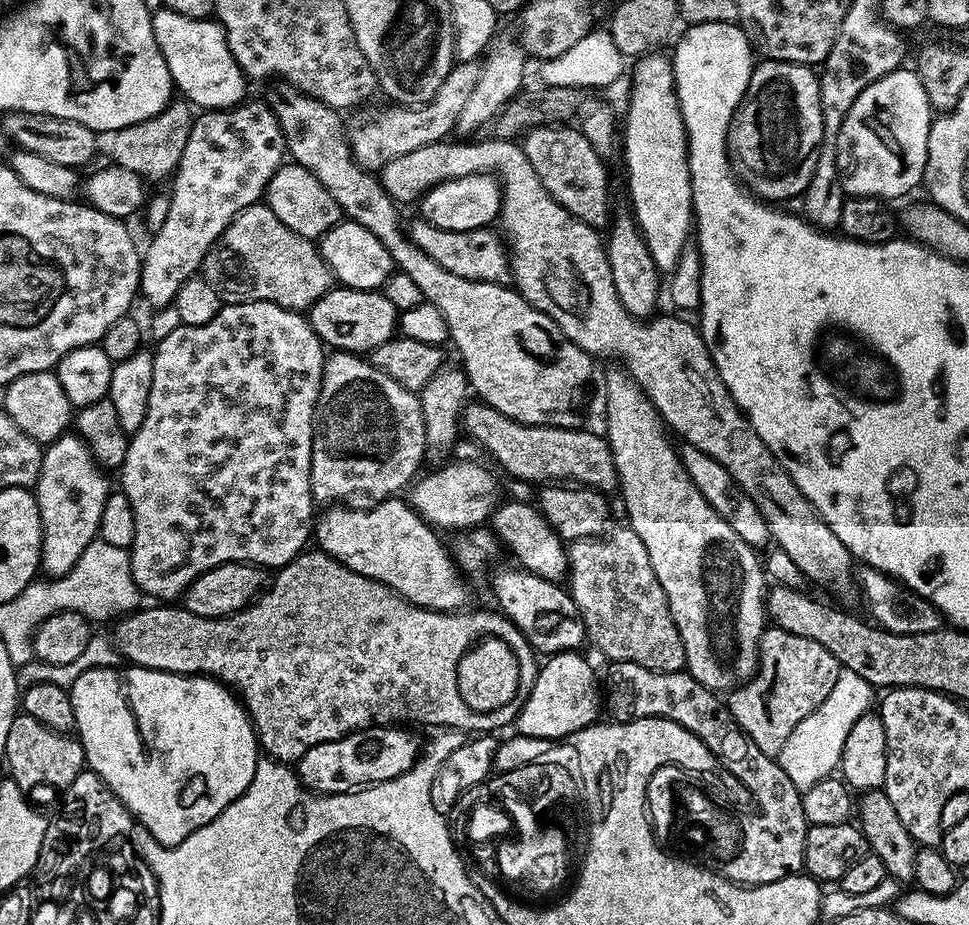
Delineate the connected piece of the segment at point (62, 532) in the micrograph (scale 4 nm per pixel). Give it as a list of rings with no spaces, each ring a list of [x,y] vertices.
[[[75,434],[59,436],[53,444],[44,448],[34,495],[42,530],[39,571],[45,577],[64,576],[72,569],[74,562],[82,558],[82,550],[97,539],[102,510],[110,494],[108,480],[104,476],[107,476],[105,469],[97,464],[87,444]]]

